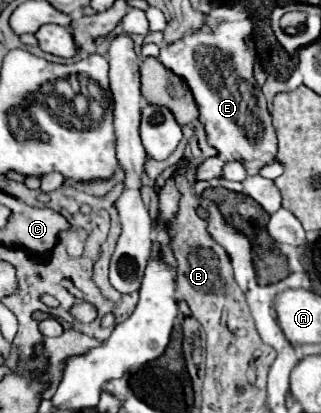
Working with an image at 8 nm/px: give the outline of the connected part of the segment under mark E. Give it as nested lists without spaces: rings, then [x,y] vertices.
[[[238,17],[236,21],[220,23],[216,31],[192,33],[192,35],[186,35],[186,37],[170,43],[170,45],[160,47],[158,59],[164,67],[174,71],[188,83],[188,87],[198,103],[200,121],[206,127],[208,143],[212,143],[212,147],[216,147],[218,153],[226,161],[240,161],[248,175],[258,175],[258,171],[264,165],[268,165],[276,159],[276,133],[272,131],[272,119],[266,109],[266,99],[262,95],[262,103],[260,103],[260,97],[258,97],[260,87],[252,77],[254,55],[246,45],[246,37],[252,33],[252,29],[254,29],[254,25],[248,17]]]

